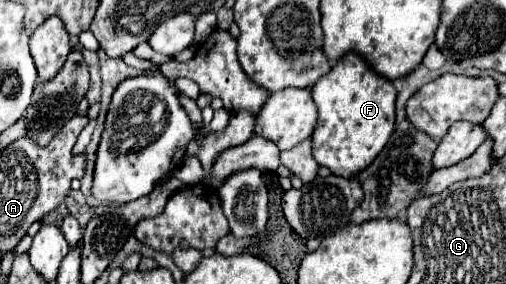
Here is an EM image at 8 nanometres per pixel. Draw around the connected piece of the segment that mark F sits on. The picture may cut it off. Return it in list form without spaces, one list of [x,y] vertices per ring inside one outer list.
[[[357,53],[343,55],[333,69],[313,85],[313,101],[319,109],[317,127],[313,131],[313,155],[335,175],[353,177],[365,169],[389,141],[395,129],[395,99],[393,83],[371,69]]]

